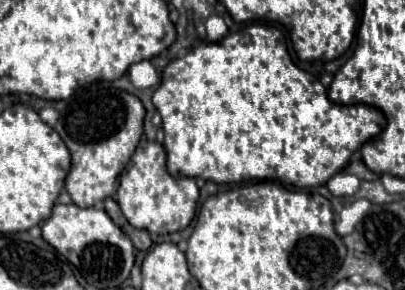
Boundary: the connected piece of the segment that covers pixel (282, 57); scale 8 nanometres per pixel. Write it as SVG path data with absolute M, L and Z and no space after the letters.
M251 24L251 28L243 28L241 32L233 32L227 34L223 40L219 42L201 42L197 44L193 50L189 50L183 58L175 58L171 60L165 68L163 68L163 76L161 76L161 84L159 88L153 92L153 104L157 108L157 112L163 118L163 132L165 132L165 152L167 152L167 172L173 178L181 178L181 176L189 176L189 178L203 178L203 180L211 180L211 182L219 182L219 184L231 184L231 182L247 182L247 180L279 180L287 186L295 186L295 188L311 188L311 186L321 186L325 184L331 176L335 176L339 170L343 170L343 166L349 162L349 156L361 148L369 138L377 136L383 126L387 126L387 120L383 118L381 110L375 110L373 106L365 106L365 104L355 104L355 106L339 106L333 104L327 98L327 90L325 86L311 74L299 70L287 52L285 46L285 38L279 30L273 28L265 28L261 24Z

